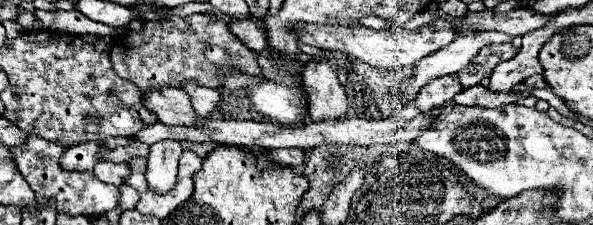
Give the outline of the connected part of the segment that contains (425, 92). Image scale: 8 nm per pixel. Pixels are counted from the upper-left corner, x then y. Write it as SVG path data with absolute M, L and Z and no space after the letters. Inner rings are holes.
M445 75L445 77L439 77L439 79L427 83L419 91L415 105L419 111L429 113L433 109L439 109L439 107L451 103L459 91L461 91L461 83L459 83L457 75Z

